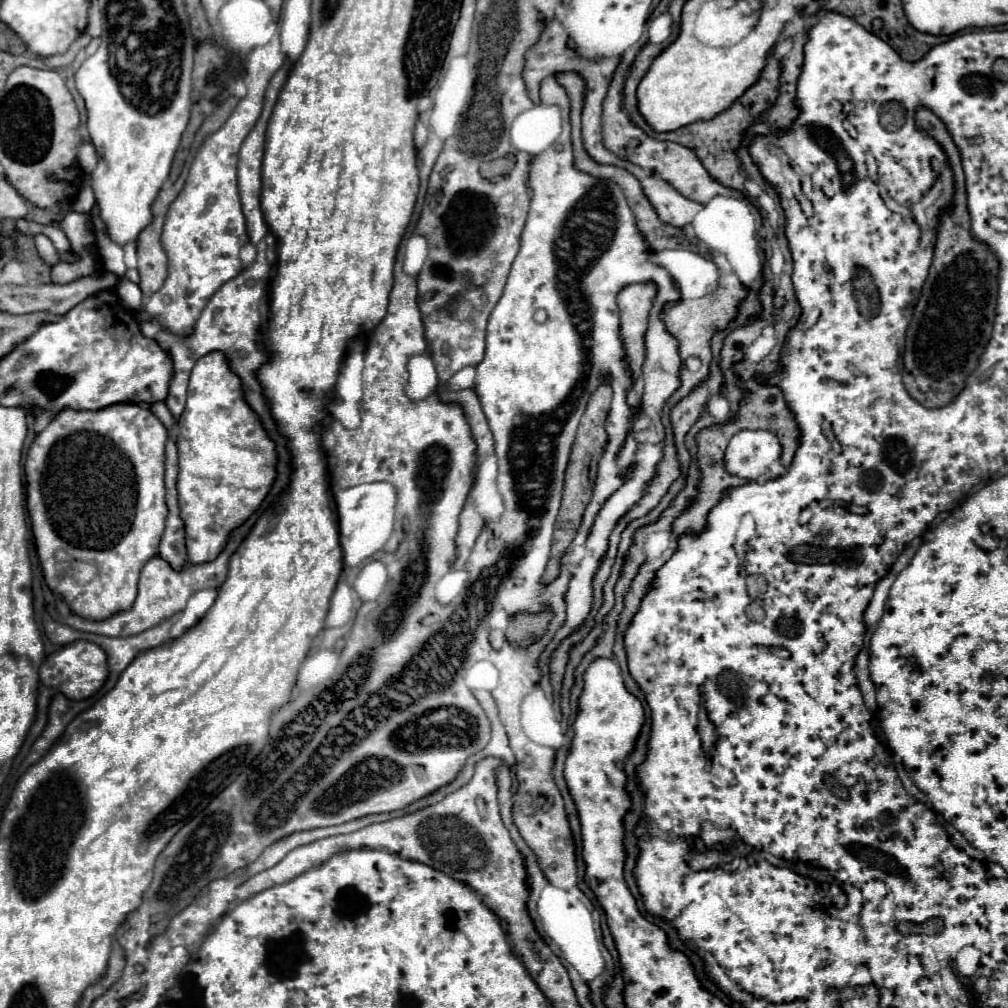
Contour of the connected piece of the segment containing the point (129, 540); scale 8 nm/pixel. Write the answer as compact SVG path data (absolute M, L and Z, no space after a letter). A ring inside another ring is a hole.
M119 402L101 410L63 408L33 440L27 460L27 510L37 540L37 554L43 576L53 592L59 592L71 612L87 620L105 620L115 612L129 610L137 596L137 578L141 566L157 554L165 518L165 442L167 428L151 410L131 402ZM57 548L65 548L71 556L85 562L97 562L101 572L89 584L77 584L73 570L65 562L53 558Z

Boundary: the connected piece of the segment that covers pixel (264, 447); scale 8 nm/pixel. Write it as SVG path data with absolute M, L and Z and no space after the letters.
M207 354L199 358L189 376L187 406L179 420L177 450L179 450L179 508L181 520L185 522L185 544L191 564L203 564L215 560L223 550L229 532L241 526L265 500L273 480L275 480L275 444L265 434L259 418L249 410L243 400L243 388L237 374L229 370L223 354Z

